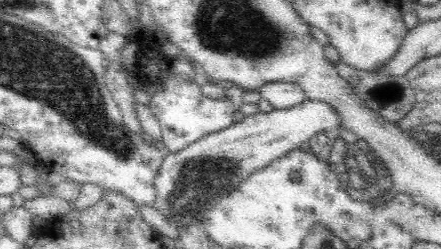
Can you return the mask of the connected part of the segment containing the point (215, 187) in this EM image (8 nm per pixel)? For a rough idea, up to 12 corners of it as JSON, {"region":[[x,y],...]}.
{"region":[[309,98],[245,116],[163,156],[153,207],[200,224],[252,173],[333,135]]}

